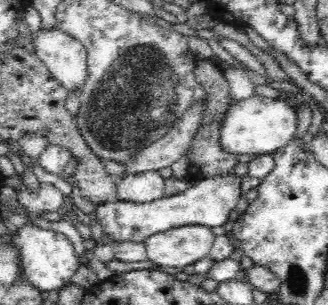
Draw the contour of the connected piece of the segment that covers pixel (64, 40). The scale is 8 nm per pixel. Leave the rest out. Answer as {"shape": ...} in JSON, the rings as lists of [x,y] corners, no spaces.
{"shape":[[[55,25],[50,30],[41,29],[35,33],[33,49],[35,55],[45,63],[55,80],[61,83],[67,93],[73,94],[75,90],[79,90],[83,86],[87,74],[87,51],[76,38],[65,34]]]}

